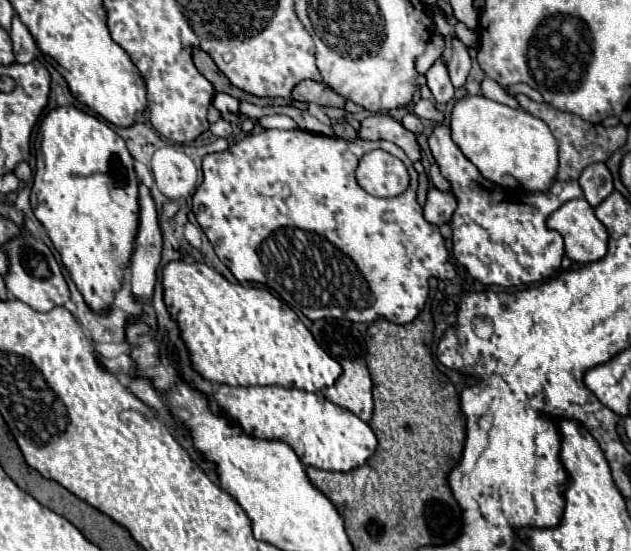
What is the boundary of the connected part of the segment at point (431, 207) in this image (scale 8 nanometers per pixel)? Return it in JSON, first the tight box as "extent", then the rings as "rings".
{"extent":[423,188,457,224],"rings":[[[431,188],[427,194],[427,202],[423,206],[423,216],[431,224],[445,224],[451,220],[453,212],[457,208],[457,198],[453,192],[441,192],[437,188]]]}

